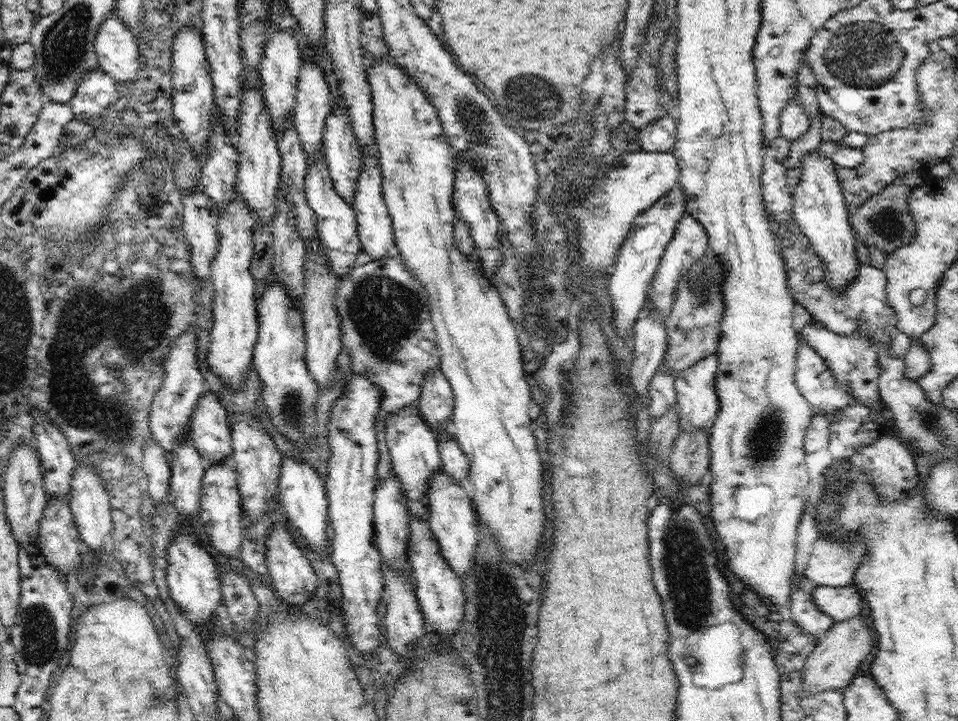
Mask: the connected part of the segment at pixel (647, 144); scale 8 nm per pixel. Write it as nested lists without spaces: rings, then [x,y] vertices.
[[[672,112],[638,129],[641,150],[646,152],[670,151],[676,142],[676,127],[678,127],[678,118]]]

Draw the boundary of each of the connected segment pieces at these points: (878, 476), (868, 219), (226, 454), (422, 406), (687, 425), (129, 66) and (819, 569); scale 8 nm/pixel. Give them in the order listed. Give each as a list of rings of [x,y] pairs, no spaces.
[[[895,432],[886,433],[879,440],[867,446],[861,446],[860,454],[852,455],[850,460],[855,472],[859,470],[866,479],[874,483],[874,489],[882,499],[898,501],[902,497],[908,497],[912,491],[916,491],[918,470],[916,470],[914,454]]]
[[[897,181],[884,187],[864,204],[849,215],[849,221],[858,235],[858,238],[868,247],[876,247],[886,254],[894,252],[900,245],[908,244],[916,235],[916,222],[908,208],[908,195],[912,190],[912,184]]]
[[[215,394],[197,401],[190,416],[189,438],[209,466],[230,460],[233,443],[228,412]]]
[[[440,368],[429,371],[424,376],[420,398],[416,402],[422,420],[432,428],[436,434],[435,440],[441,440],[438,433],[446,433],[451,424],[454,408],[454,394],[446,376]]]
[[[715,354],[706,356],[694,366],[680,372],[675,378],[675,389],[677,392],[678,422],[682,433],[692,433],[694,430],[711,428],[720,410],[719,396],[716,394],[717,358]]]
[[[112,10],[100,26],[94,46],[100,68],[114,78],[119,94],[124,92],[124,86],[138,79],[140,59],[136,44],[137,38],[128,30],[126,22],[122,22],[116,10]]]
[[[824,532],[812,545],[803,574],[806,579],[814,581],[816,586],[849,586],[866,549],[860,532],[850,532],[848,538],[842,540]]]

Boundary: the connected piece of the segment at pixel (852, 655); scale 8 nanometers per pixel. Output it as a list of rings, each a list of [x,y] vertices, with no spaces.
[[[860,615],[846,622],[836,622],[808,655],[802,671],[802,682],[806,682],[810,694],[818,694],[824,690],[842,690],[852,682],[861,662],[870,654],[870,648],[872,648],[870,630]]]

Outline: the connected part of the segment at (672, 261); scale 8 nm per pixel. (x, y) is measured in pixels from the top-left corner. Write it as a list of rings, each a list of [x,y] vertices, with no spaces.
[[[690,214],[683,215],[680,222],[676,225],[674,237],[666,245],[666,250],[664,255],[662,255],[662,262],[649,284],[649,300],[662,319],[666,320],[671,314],[673,303],[675,302],[674,292],[676,292],[680,276],[684,276],[684,273],[692,266],[694,261],[702,258],[704,254],[709,252],[708,241],[710,241],[708,240],[708,234],[702,228],[702,224],[696,218],[692,218]]]

